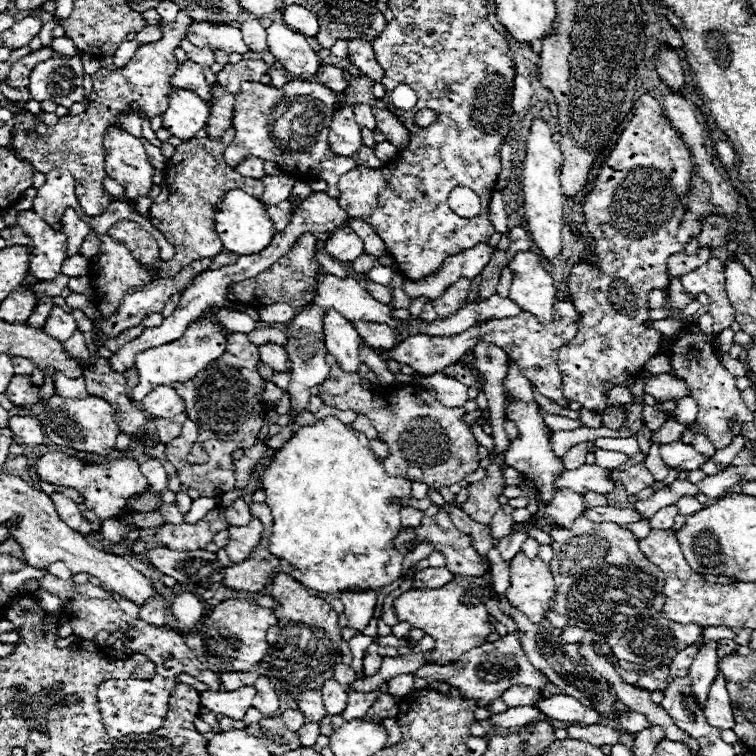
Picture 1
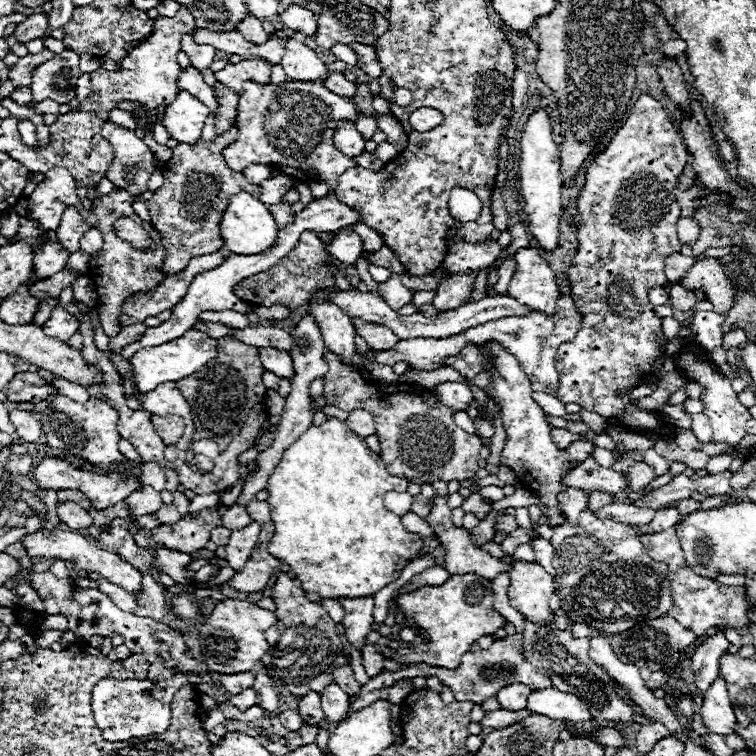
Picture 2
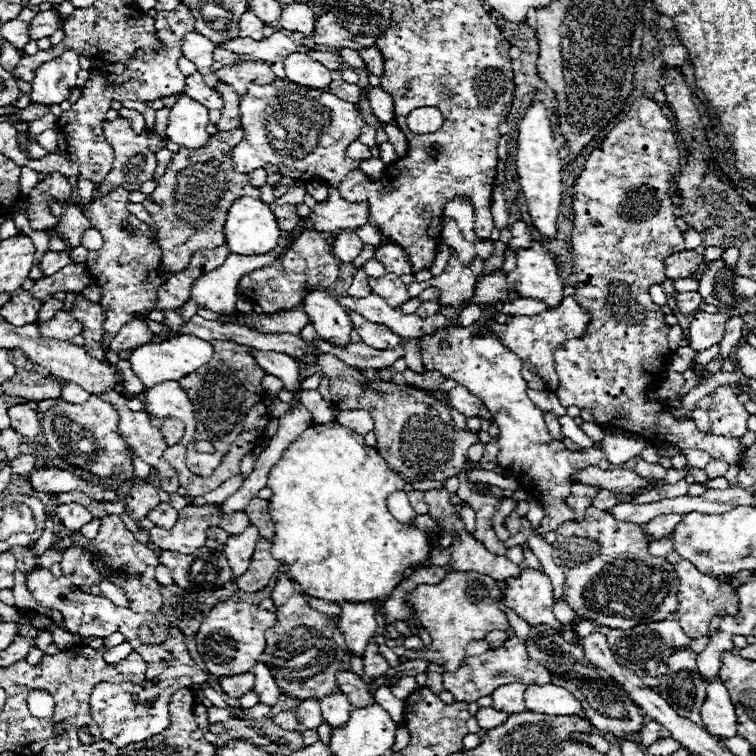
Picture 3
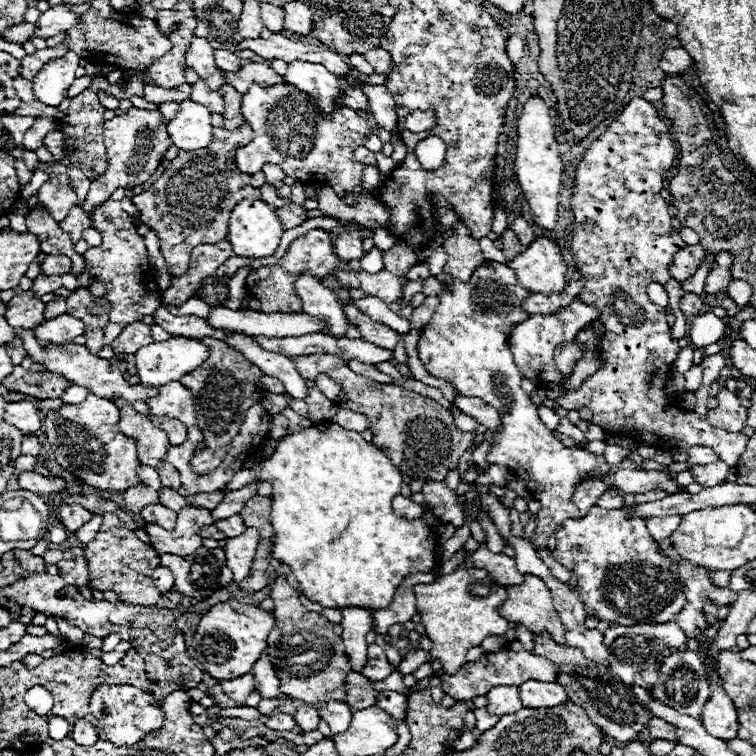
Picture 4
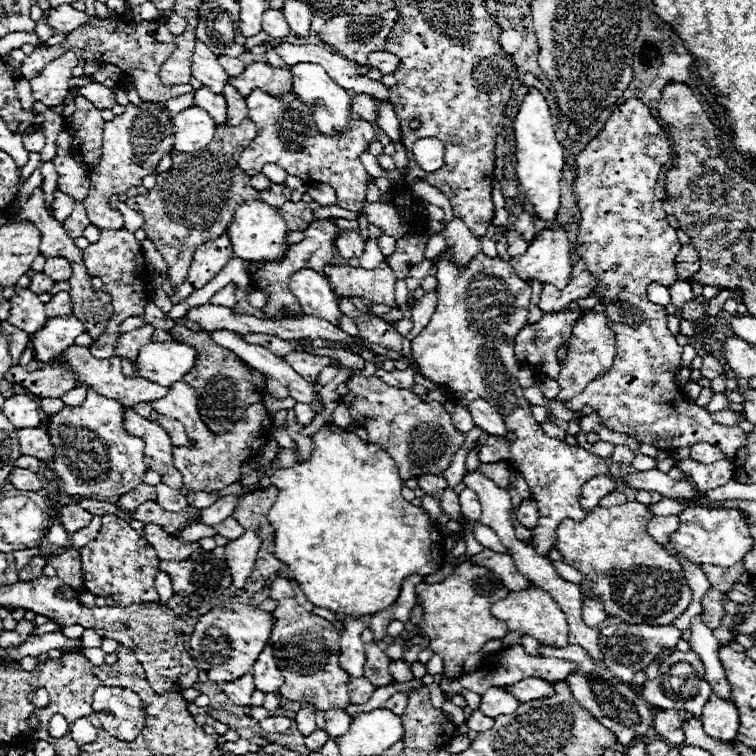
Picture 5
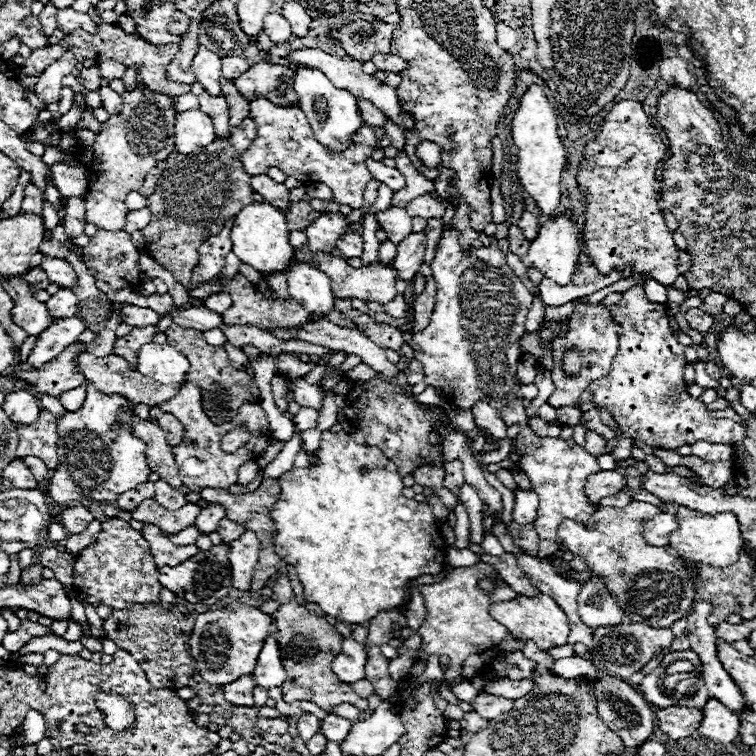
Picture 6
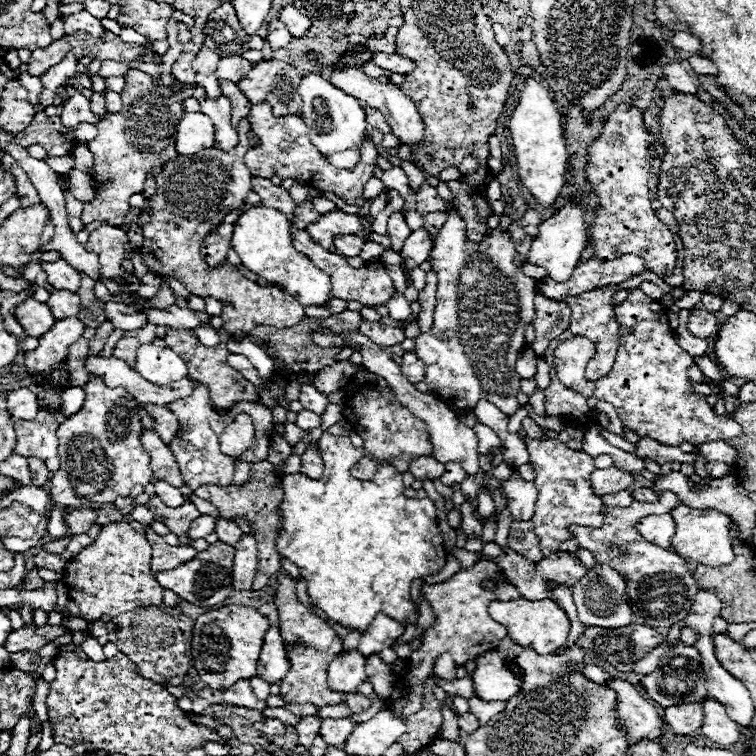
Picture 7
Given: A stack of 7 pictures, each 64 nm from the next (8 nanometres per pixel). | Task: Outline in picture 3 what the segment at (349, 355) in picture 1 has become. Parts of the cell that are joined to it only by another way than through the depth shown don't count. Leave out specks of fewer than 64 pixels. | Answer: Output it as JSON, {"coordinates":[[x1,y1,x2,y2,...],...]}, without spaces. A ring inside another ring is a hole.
{"coordinates":[[308,290,304,298,304,312,312,318,310,322,322,340,332,342,334,346,350,344,352,322,334,296,320,290]]}

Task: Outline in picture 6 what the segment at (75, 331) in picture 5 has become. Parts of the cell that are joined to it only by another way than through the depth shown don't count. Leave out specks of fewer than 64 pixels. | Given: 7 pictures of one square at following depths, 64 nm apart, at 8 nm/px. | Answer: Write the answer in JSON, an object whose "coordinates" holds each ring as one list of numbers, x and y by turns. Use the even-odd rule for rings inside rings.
{"coordinates":[[76,316,72,318,54,318,46,332,40,332,36,338,36,346,30,352,28,364,34,368,42,368,42,364,54,360,64,348,76,342,78,334,86,330,84,322]]}

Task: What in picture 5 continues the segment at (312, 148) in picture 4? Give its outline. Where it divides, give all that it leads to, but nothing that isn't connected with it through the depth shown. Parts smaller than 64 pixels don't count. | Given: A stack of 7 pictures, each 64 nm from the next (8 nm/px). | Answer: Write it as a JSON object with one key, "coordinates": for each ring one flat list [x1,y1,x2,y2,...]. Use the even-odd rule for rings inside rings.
{"coordinates":[[254,88,244,100,248,104,248,118,258,128,256,138,250,142,248,148,244,148,238,158,238,166,246,174,258,174,266,162,278,164,290,176,296,176,304,182,330,184,336,190,338,204,342,208,354,212,362,210,362,202,366,198,368,188,368,172,360,164,358,156,360,152,368,150,368,136,376,136,374,126,370,122,352,116,350,128,342,136,324,136,314,124,314,118,310,118,310,108,306,108,306,104,302,104,302,100,294,92,274,98,268,92]]}

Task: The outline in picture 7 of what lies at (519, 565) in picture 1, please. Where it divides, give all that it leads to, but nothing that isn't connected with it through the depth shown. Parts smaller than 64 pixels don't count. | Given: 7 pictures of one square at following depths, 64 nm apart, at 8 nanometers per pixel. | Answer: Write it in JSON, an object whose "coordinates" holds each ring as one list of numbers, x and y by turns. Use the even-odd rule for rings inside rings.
{"coordinates":[[518,598,518,600,510,600,510,602,496,600,490,604,488,612,494,620,498,620,508,630,508,636,522,648,532,646,538,654,554,654,558,648,566,646,570,622,568,622,564,610,548,598,546,600]]}

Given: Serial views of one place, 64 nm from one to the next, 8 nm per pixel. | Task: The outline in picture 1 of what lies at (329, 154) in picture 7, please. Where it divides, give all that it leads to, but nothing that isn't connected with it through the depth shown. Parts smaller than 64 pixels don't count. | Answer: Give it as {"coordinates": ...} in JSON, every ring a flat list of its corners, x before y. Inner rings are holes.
{"coordinates":[[272,22,272,26,266,28,268,48,270,52,282,62,282,66,292,72,298,78,306,78,306,74,314,76,320,68,318,54,308,46,306,38,298,32,294,32,286,24]]}

